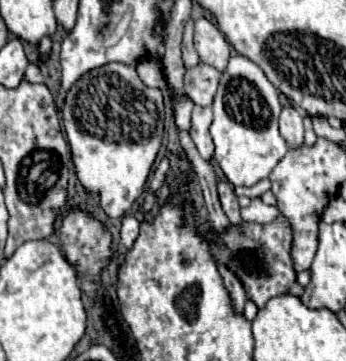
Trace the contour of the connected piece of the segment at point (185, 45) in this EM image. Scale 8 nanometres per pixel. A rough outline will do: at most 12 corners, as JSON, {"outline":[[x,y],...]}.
{"outline":[[190,18],[184,26],[182,38],[182,60],[186,68],[200,62],[192,46],[192,26]]}

